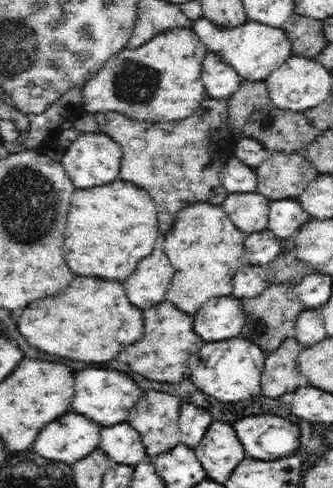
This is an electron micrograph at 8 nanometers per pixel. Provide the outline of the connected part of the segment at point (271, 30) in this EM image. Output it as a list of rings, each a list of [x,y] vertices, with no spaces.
[[[201,16],[193,21],[192,29],[209,52],[219,53],[221,59],[235,68],[241,80],[264,81],[292,56],[292,43],[282,28],[251,20],[235,28],[223,28]]]

